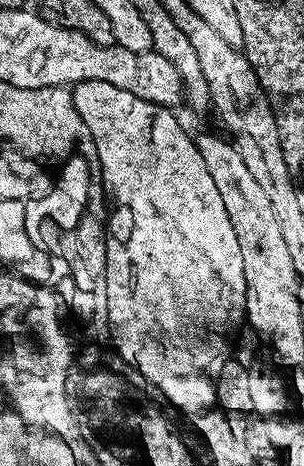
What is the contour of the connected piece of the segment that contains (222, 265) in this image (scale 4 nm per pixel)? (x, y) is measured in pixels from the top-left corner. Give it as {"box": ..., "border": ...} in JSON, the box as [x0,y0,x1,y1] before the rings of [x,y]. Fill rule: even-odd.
{"box":[72,81,246,415],"border":[[[81,81],[79,85],[73,86],[72,92],[76,111],[80,119],[84,119],[96,143],[106,196],[111,202],[114,200],[114,214],[108,217],[109,236],[106,238],[106,272],[104,274],[104,288],[108,295],[106,321],[108,326],[110,325],[111,335],[114,336],[113,348],[132,368],[140,371],[144,379],[152,382],[159,394],[165,397],[175,410],[183,409],[186,413],[194,413],[193,415],[205,414],[215,404],[218,375],[232,357],[230,336],[234,337],[239,332],[246,316],[243,256],[240,255],[240,244],[233,230],[232,221],[224,209],[224,202],[220,199],[215,181],[209,175],[200,151],[194,146],[193,136],[182,130],[181,123],[174,118],[173,108],[146,101],[143,97],[132,95],[132,91],[120,91],[120,87],[107,81]]]}

